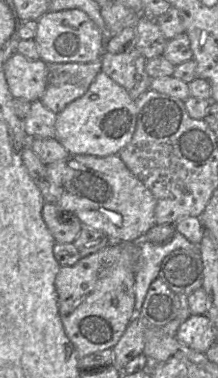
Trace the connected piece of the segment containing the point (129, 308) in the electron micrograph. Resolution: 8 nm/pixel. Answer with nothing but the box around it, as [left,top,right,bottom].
[55,224,176,358]

